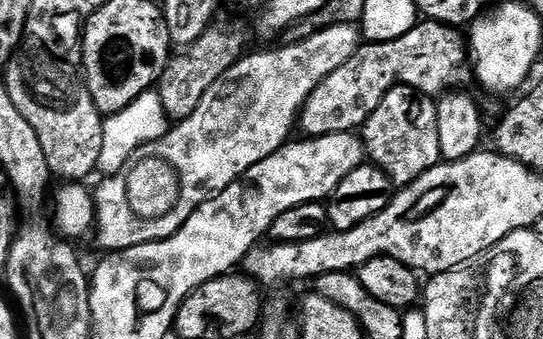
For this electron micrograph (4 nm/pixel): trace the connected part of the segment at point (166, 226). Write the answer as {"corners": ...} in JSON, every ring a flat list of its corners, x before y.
{"corners":[[336,21,330,27,320,27,310,37,297,43,279,45,273,51,260,51,257,55,248,53,237,60,228,71,227,82,215,93,209,93,193,116,177,122,170,133,140,149,130,169,103,180,105,183,100,187,100,195,98,191,100,210,95,235,104,253,125,251,143,243,168,239,178,233,204,202,225,191,250,168,258,165,258,161,270,157,293,138,292,127,294,131,300,112,314,89,318,89,318,85,322,85,334,69,342,69,342,65,358,53,361,45,362,31,359,26]]}

